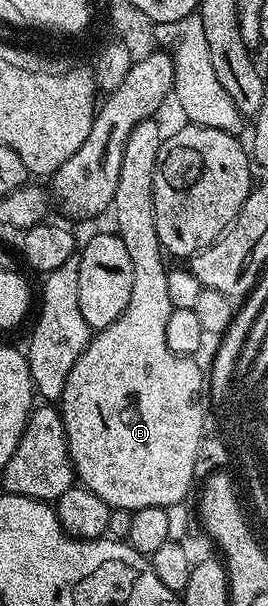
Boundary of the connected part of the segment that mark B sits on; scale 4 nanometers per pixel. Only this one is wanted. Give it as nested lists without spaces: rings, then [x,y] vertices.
[[[149,119],[138,123],[134,131],[130,131],[130,139],[126,139],[126,151],[122,151],[122,171],[118,171],[118,188],[114,191],[114,199],[110,206],[110,214],[116,220],[115,232],[119,233],[122,243],[126,243],[126,251],[130,254],[130,263],[134,263],[134,288],[130,291],[130,303],[114,323],[105,329],[97,329],[91,334],[88,346],[78,355],[74,367],[70,367],[70,375],[66,379],[66,387],[62,391],[58,408],[60,418],[66,431],[68,440],[68,457],[72,460],[72,468],[79,484],[85,489],[94,491],[98,499],[105,501],[113,509],[131,509],[133,511],[142,507],[167,507],[185,500],[188,488],[192,485],[192,476],[196,473],[196,460],[200,457],[200,440],[204,437],[204,409],[206,413],[206,373],[200,369],[191,356],[181,355],[170,351],[166,343],[166,323],[172,314],[170,294],[166,288],[166,275],[169,266],[164,265],[166,254],[160,247],[156,220],[154,219],[154,171],[158,163],[158,151],[162,140],[159,120]]]

